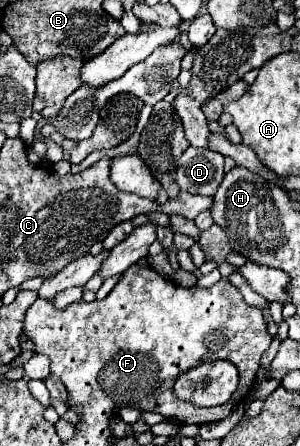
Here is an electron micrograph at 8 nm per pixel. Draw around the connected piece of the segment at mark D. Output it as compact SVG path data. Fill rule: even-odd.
M189 147L179 157L175 171L179 189L195 195L215 195L223 179L223 159L217 151Z

